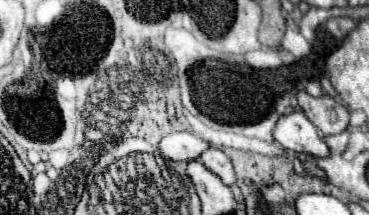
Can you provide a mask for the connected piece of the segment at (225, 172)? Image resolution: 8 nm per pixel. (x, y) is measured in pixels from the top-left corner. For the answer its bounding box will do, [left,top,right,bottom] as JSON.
[201,147,235,185]

